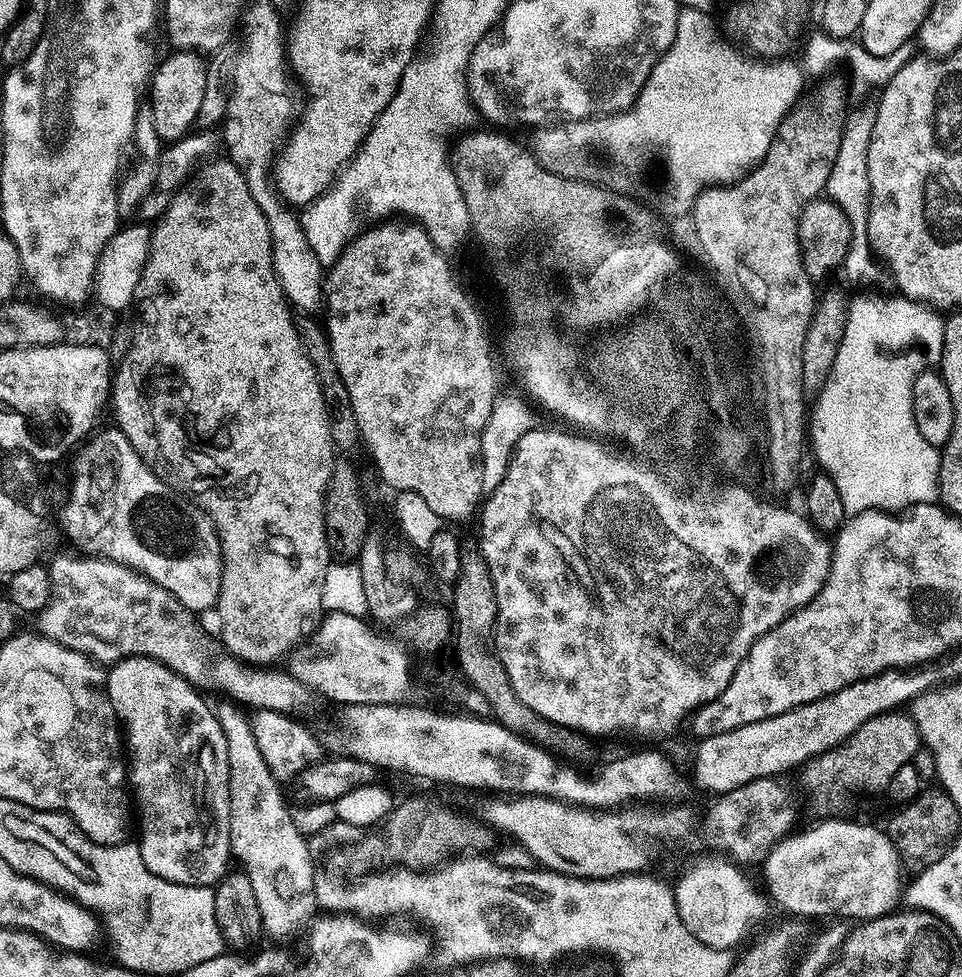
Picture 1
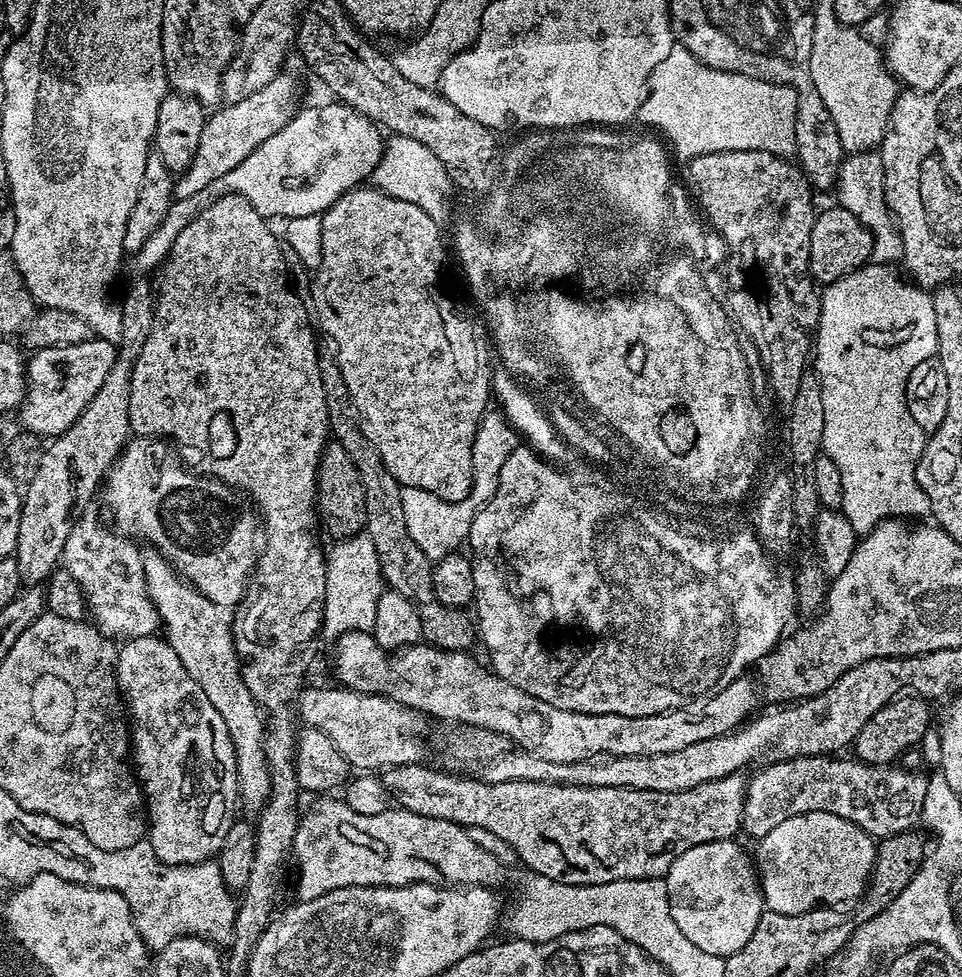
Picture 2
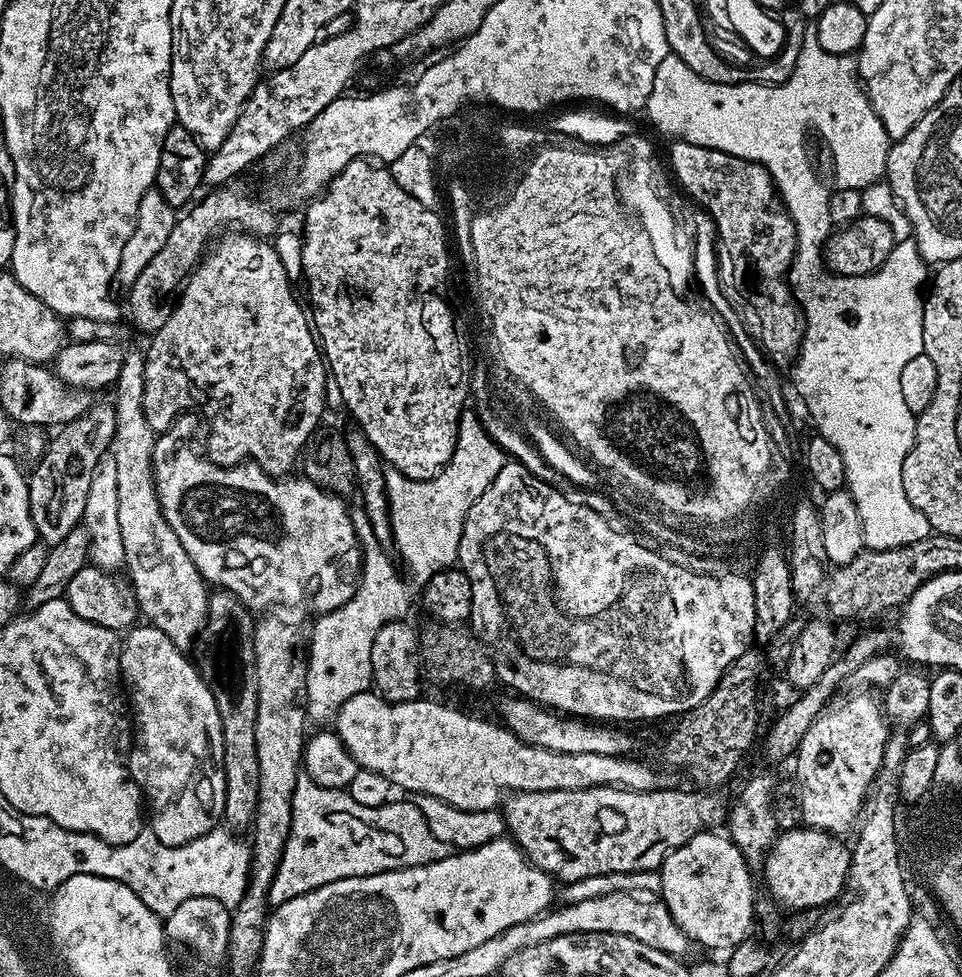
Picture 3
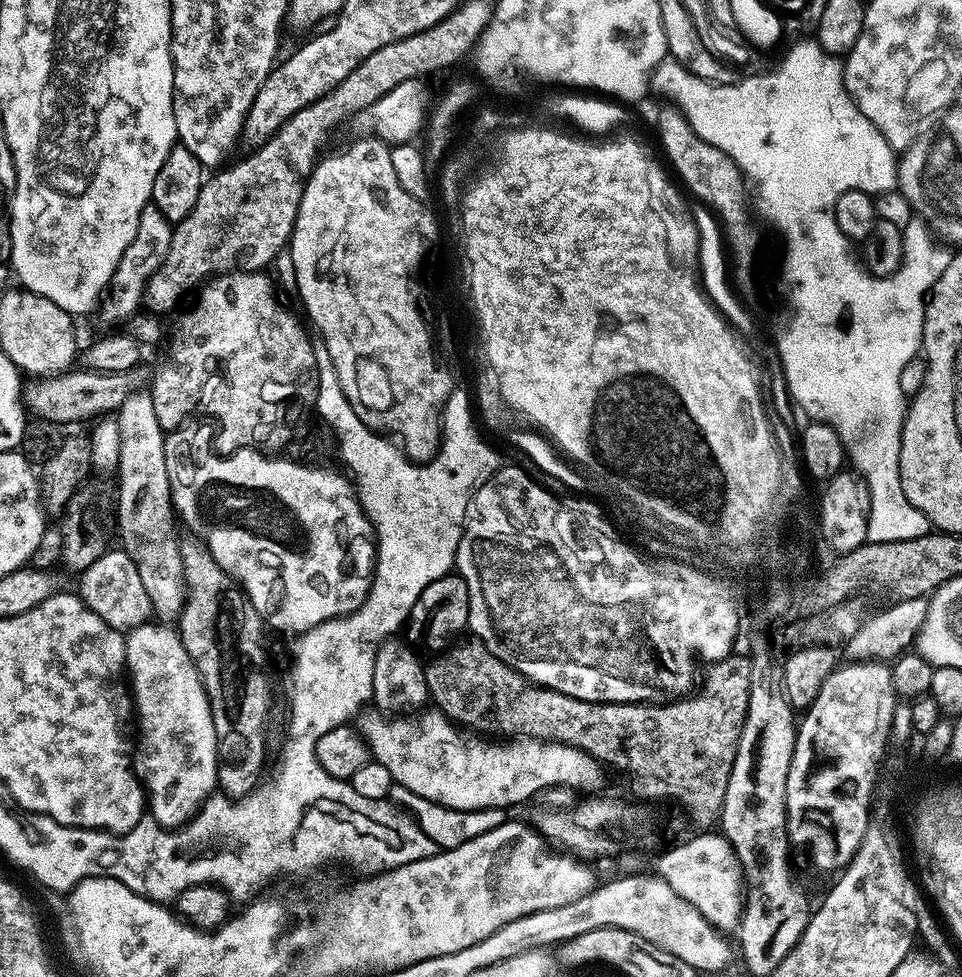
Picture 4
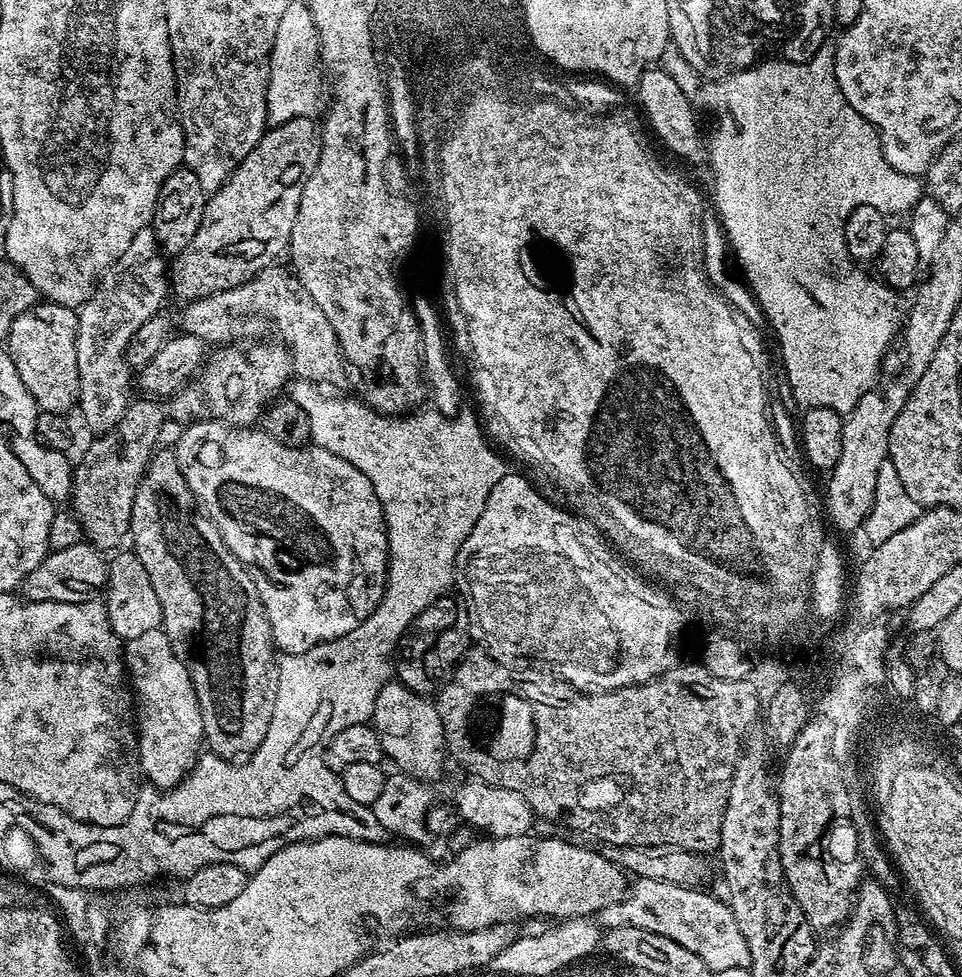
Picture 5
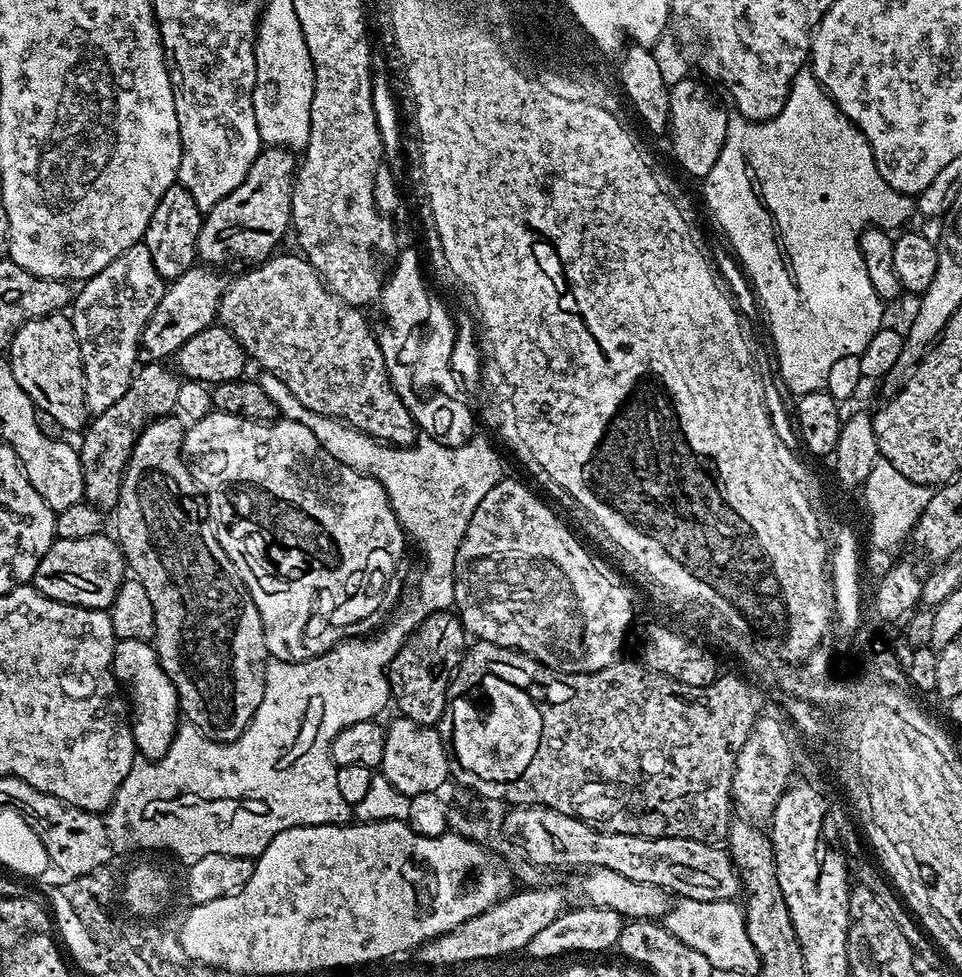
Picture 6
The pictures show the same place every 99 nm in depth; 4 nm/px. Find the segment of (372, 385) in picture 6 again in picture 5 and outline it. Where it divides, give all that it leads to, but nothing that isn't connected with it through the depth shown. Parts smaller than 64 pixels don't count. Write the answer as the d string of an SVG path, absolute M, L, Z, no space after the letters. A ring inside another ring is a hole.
M274 262L238 286L187 301L180 312L179 331L202 338L208 346L224 346L235 341L232 340L235 336L248 336L261 328L264 332L273 332L276 335L273 337L288 349L293 373L299 379L332 380L346 368L334 326L330 326L326 314L318 310L318 302L306 294L291 267L282 265Z

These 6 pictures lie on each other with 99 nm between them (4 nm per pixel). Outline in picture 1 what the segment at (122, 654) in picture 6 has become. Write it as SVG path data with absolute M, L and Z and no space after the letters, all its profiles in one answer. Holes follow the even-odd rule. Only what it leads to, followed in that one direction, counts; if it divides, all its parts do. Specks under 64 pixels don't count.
M128 656L124 660L117 660L107 669L106 687L116 716L121 722L123 735L126 737L126 776L130 781L131 795L134 797L134 812L138 817L138 828L140 824L138 847L142 854L142 862L146 862L146 866L151 872L158 874L158 878L166 878L175 884L189 884L199 888L215 885L216 881L221 880L224 873L230 868L230 826L228 825L230 818L230 786L228 785L230 766L226 758L226 738L222 734L222 726L218 726L218 718L213 705L207 704L196 693L199 691L181 678L174 669L168 668L162 661L155 660L150 656Z

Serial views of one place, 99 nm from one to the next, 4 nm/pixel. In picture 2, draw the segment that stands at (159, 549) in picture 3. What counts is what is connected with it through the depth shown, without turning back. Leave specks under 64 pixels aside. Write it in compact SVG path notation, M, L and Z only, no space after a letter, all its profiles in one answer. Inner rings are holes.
M152 550L143 557L144 577L148 594L152 599L162 625L163 639L167 640L168 645L178 654L178 662L186 666L186 674L202 686L202 694L210 698L210 706L218 710L222 722L226 722L226 734L230 734L230 742L234 746L234 758L236 759L236 781L238 782L239 803L251 814L259 813L264 807L264 802L270 794L270 770L266 762L266 750L264 749L264 733L266 731L266 720L262 715L260 705L254 702L250 690L246 690L246 682L240 673L240 657L236 654L236 647L232 641L232 630L227 619L223 620L222 609L210 602L210 598L201 595L198 589L187 580L184 580L176 569L160 555L159 552Z

